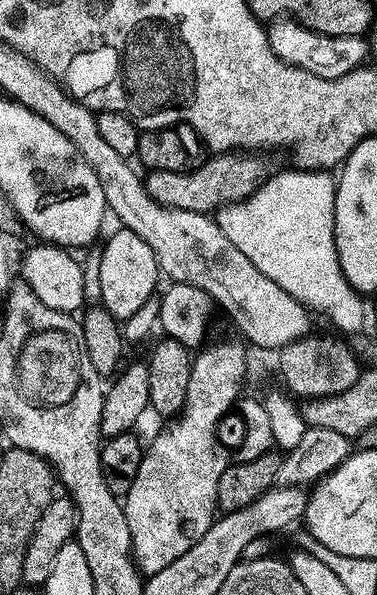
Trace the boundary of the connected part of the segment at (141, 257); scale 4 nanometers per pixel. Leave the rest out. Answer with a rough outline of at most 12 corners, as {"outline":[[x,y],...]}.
{"outline":[[120,228],[99,261],[101,305],[126,323],[161,274],[145,239]]}

